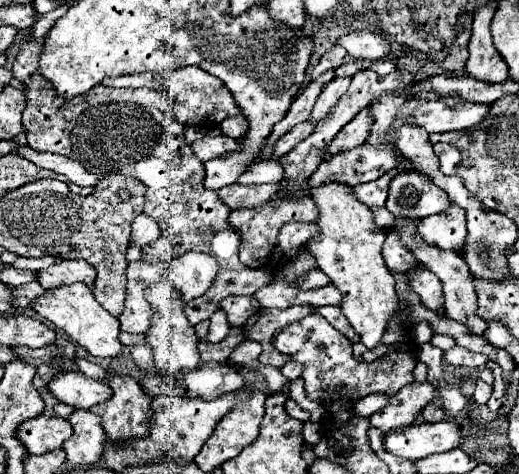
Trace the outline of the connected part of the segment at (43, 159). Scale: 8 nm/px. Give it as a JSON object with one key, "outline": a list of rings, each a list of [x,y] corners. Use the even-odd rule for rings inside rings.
{"outline":[[[21,144],[17,152],[19,152],[23,158],[35,162],[37,166],[49,168],[49,170],[53,170],[53,172],[65,176],[69,182],[75,182],[75,184],[79,184],[79,186],[95,186],[95,184],[101,180],[99,174],[87,172],[79,162],[69,160],[69,158],[65,158],[65,156],[57,156],[57,154],[49,154],[49,152],[41,154],[41,152],[37,152],[37,150],[31,150],[31,148],[25,146],[25,144]]]}

